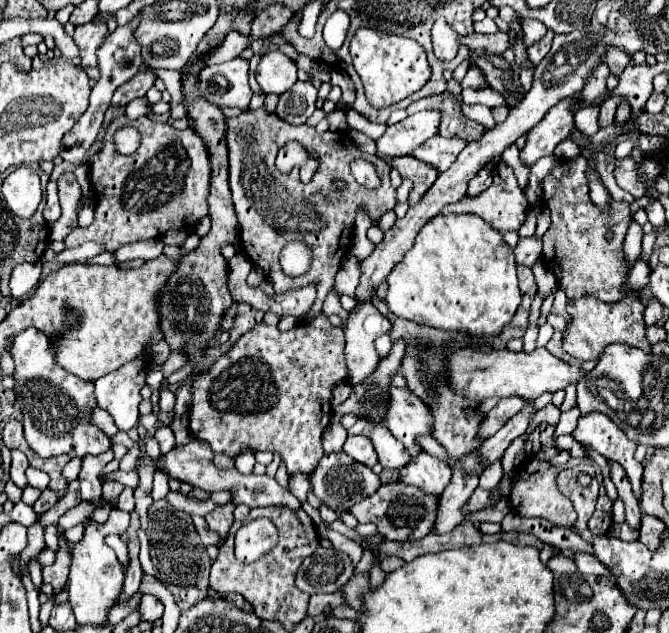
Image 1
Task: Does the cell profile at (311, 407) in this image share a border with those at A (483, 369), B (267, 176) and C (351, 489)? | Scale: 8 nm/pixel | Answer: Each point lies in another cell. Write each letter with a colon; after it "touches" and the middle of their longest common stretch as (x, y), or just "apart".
A: apart
B: touches (312, 318)
C: touches (317, 464)

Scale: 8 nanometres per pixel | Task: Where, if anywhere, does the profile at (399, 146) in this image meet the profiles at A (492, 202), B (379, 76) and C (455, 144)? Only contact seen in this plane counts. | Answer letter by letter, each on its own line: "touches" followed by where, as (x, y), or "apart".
A: apart
B: apart
C: touches (424, 142)

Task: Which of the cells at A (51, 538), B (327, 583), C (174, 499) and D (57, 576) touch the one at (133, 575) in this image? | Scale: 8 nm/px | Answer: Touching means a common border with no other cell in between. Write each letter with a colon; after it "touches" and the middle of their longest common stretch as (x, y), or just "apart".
A: apart
B: apart
C: apart
D: apart

